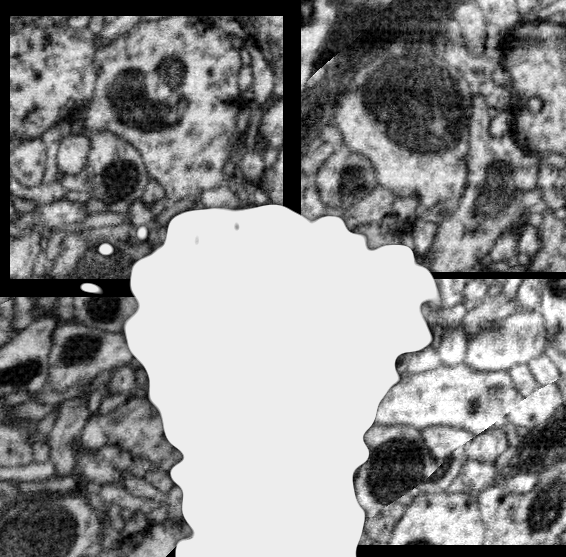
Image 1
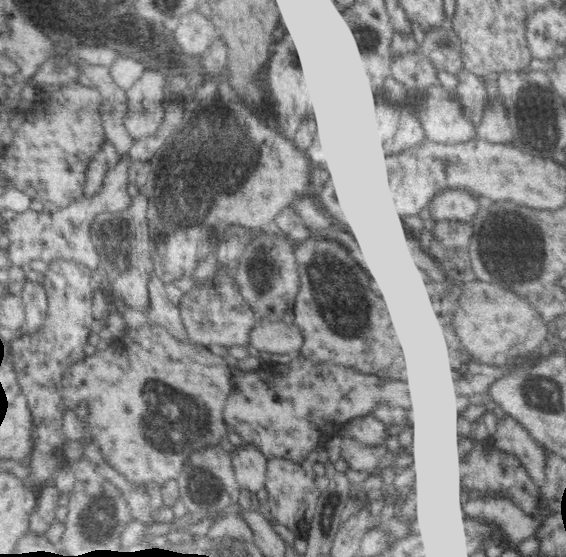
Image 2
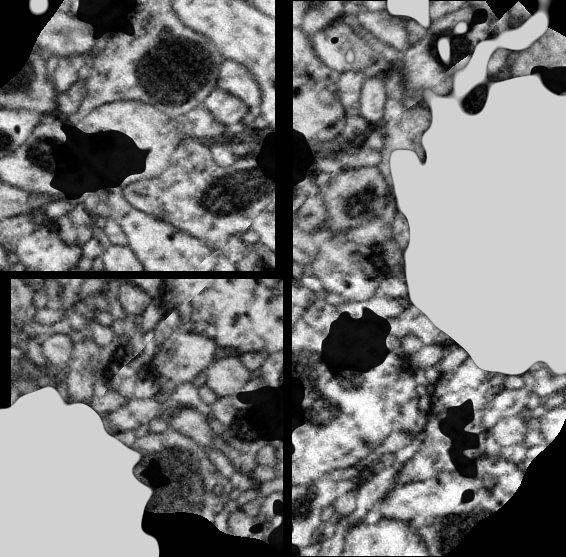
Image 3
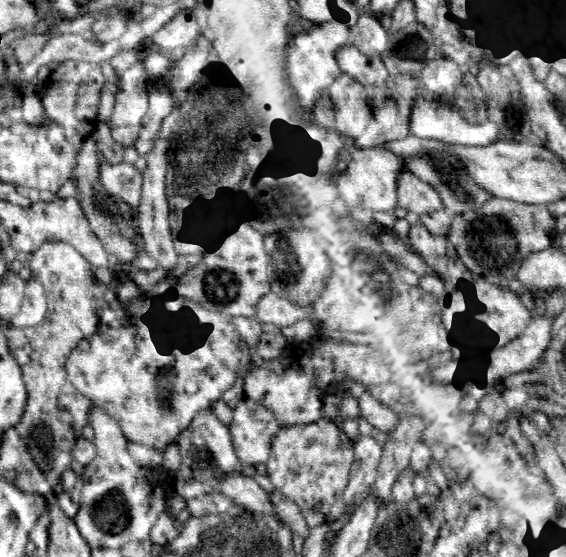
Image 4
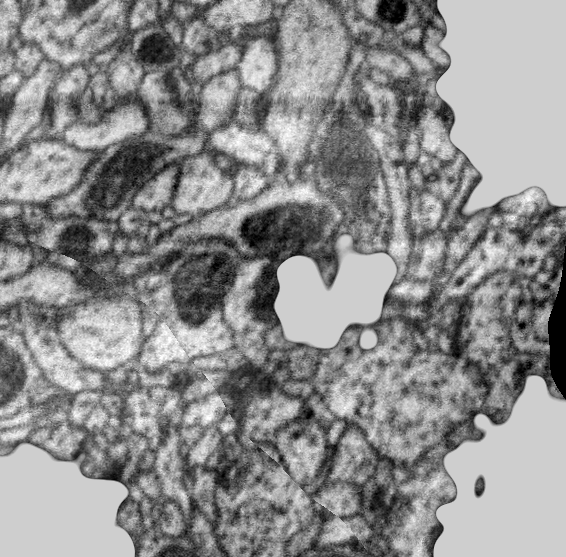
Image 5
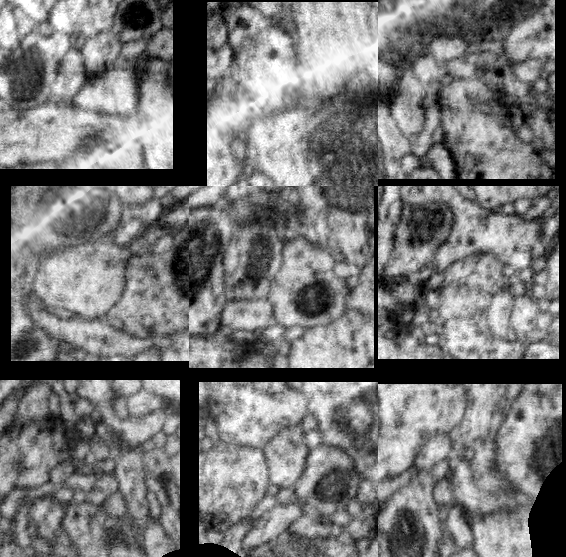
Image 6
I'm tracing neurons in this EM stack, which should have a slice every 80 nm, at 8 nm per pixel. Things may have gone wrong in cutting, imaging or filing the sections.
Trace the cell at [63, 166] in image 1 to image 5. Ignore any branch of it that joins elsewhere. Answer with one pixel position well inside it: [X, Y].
[301, 442]

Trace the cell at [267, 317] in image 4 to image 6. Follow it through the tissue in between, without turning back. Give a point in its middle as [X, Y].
[238, 315]

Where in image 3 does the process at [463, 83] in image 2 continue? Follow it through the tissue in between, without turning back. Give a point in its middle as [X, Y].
[323, 14]

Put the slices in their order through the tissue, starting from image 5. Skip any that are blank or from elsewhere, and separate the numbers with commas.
5, 4, 6, 2, 3, 1

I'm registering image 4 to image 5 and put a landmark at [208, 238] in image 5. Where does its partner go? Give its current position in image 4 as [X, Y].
[355, 236]

